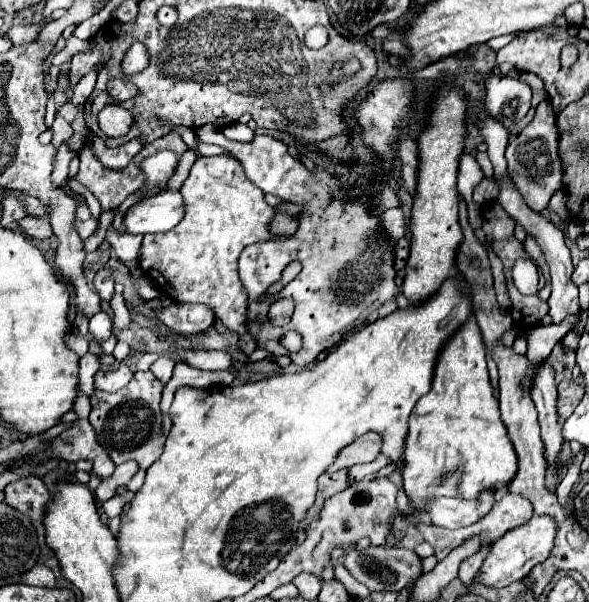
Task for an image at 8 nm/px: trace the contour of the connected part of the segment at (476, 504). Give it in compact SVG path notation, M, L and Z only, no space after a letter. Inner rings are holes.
M485 491L477 501L467 499L447 499L447 497L433 497L425 503L423 511L429 515L429 519L437 527L445 529L461 529L475 521L479 521L483 515L491 511L495 505L495 493Z

